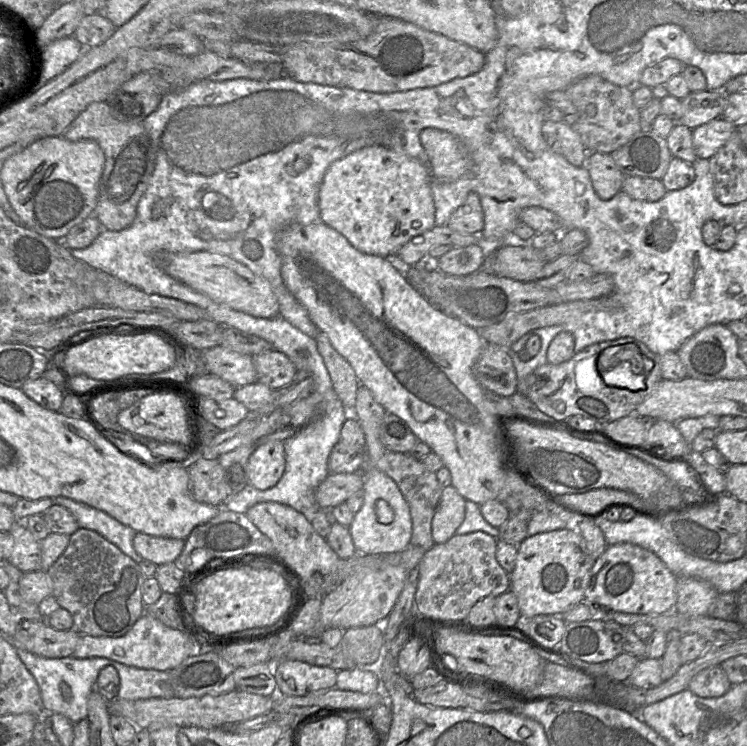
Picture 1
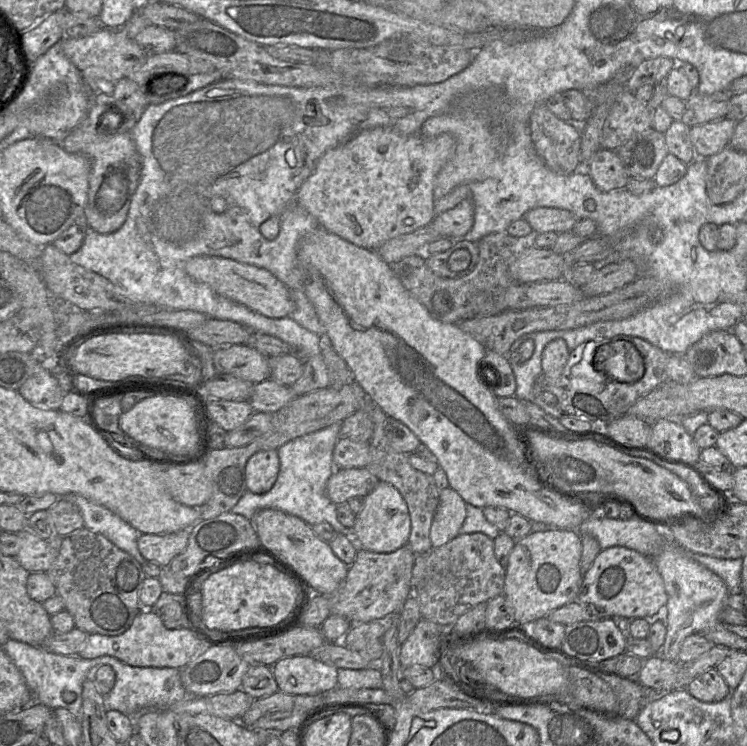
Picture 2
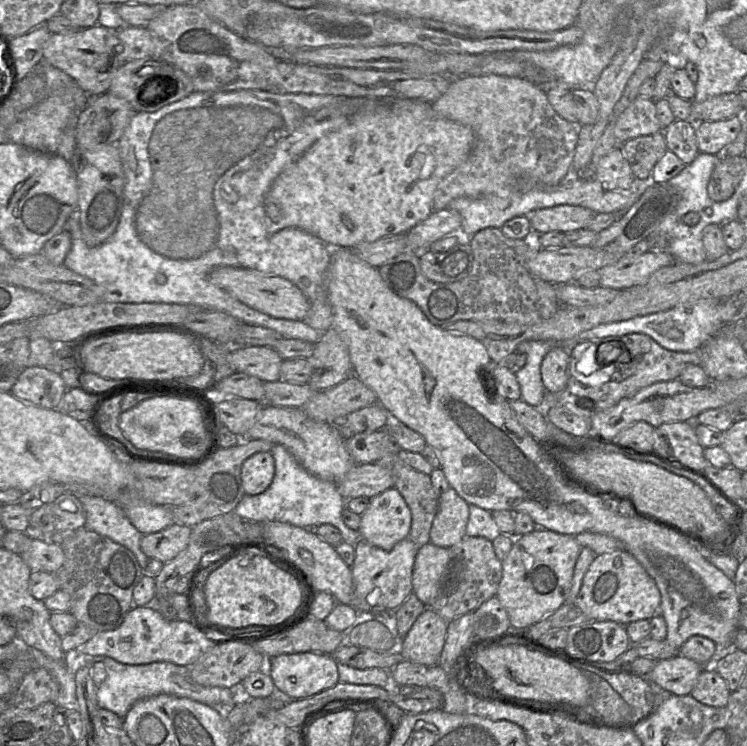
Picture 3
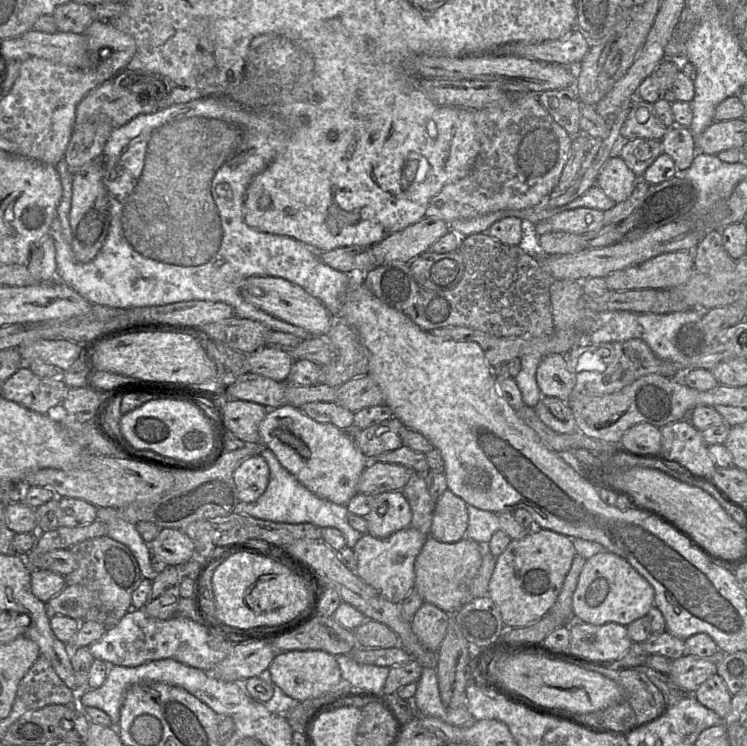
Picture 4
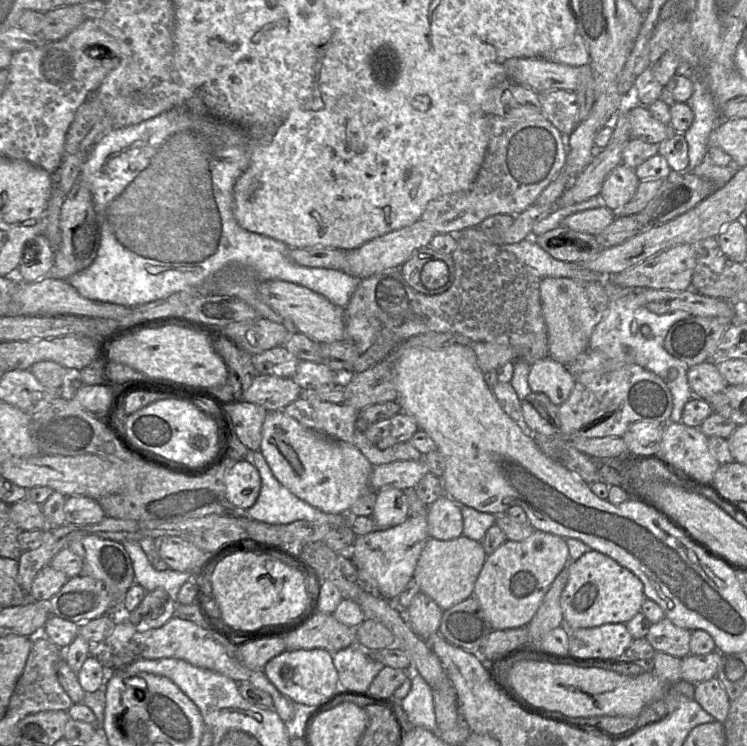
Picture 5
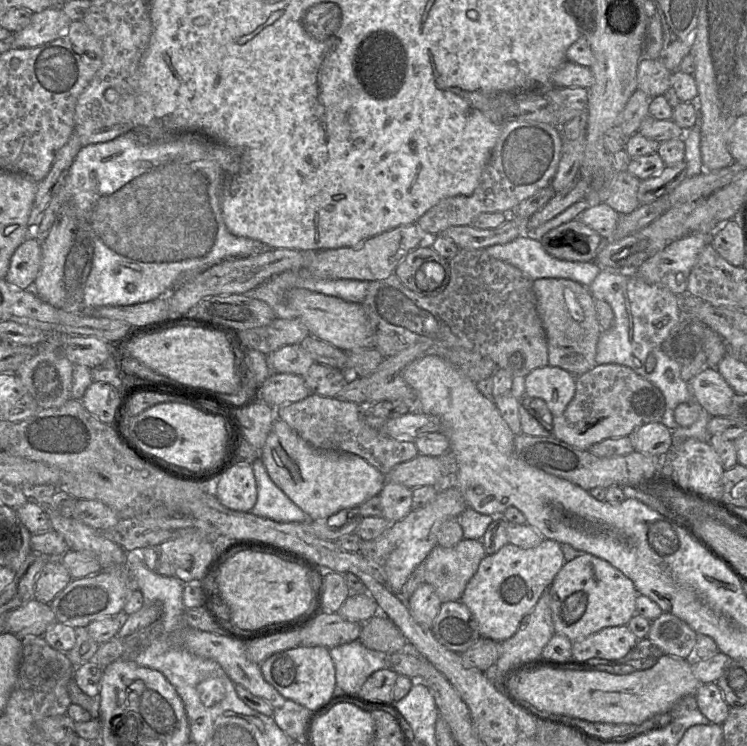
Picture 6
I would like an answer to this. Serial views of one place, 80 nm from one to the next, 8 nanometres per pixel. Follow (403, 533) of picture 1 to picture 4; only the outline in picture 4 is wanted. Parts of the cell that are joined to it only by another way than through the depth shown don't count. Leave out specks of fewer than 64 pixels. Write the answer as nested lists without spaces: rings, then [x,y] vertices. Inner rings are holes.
[[[388,491],[374,497],[370,512],[363,517],[367,520],[368,534],[387,538],[410,526],[412,513],[401,491]]]

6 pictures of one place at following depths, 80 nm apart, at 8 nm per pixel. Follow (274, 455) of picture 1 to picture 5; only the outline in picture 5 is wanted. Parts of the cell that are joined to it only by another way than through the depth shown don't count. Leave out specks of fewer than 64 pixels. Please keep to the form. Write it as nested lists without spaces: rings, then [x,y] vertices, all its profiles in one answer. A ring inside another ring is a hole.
[[[248,460],[237,461],[225,474],[226,497],[235,511],[245,513],[260,494],[261,478],[257,468]]]

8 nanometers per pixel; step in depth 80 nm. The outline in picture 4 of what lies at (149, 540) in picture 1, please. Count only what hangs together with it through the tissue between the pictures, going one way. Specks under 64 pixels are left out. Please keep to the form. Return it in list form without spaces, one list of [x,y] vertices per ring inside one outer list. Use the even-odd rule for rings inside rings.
[[[160,529],[148,545],[151,555],[161,557],[167,565],[186,564],[194,557],[194,544],[180,529]]]

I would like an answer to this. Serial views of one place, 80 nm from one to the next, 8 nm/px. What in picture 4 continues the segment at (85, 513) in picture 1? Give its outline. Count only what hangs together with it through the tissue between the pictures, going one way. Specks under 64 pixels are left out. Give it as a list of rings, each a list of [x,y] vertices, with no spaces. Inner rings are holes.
[[[99,507],[97,519],[107,525],[110,538],[126,545],[135,556],[143,578],[153,581],[157,575],[151,566],[151,551],[149,545],[144,542],[136,525],[125,520],[120,512],[112,507]]]

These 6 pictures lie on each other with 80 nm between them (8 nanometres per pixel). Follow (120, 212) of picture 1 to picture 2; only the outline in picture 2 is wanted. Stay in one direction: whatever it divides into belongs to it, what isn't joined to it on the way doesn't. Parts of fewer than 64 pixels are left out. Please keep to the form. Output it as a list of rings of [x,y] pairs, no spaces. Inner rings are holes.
[[[87,116],[61,142],[65,151],[80,154],[91,163],[87,203],[83,210],[87,227],[99,234],[117,231],[125,222],[132,197],[139,185],[142,159],[130,131],[102,134]]]

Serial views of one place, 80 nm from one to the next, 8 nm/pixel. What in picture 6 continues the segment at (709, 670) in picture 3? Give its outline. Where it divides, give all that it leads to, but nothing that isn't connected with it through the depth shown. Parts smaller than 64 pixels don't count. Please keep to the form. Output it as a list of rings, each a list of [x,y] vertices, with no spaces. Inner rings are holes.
[[[716,682],[701,684],[695,694],[698,709],[711,723],[722,725],[729,714],[730,706]]]

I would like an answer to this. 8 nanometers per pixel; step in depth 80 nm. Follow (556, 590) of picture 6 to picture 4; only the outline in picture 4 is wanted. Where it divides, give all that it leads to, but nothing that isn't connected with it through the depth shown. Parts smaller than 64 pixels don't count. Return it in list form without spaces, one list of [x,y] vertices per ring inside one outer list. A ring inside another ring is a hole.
[[[604,551],[586,559],[572,597],[573,616],[576,621],[595,625],[616,622],[627,626],[647,615],[654,596],[652,585],[626,559]]]

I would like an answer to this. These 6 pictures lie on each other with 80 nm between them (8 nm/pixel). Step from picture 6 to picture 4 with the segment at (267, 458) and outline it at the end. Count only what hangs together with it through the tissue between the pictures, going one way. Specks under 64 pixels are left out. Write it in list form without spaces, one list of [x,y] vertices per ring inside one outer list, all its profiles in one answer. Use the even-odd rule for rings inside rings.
[[[283,404],[268,409],[265,418],[259,425],[260,442],[268,447],[277,457],[281,465],[287,469],[301,484],[320,498],[339,505],[346,505],[355,496],[359,478],[370,463],[360,451],[353,437],[353,429],[344,431],[331,423],[320,423],[290,404]]]

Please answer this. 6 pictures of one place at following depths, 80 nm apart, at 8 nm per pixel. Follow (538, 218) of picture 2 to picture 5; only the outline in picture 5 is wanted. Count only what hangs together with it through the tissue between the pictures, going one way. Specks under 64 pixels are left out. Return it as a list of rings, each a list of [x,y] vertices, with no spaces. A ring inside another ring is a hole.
[[[603,205],[599,208],[586,209],[571,214],[560,225],[596,236],[609,226],[616,217],[614,211]]]

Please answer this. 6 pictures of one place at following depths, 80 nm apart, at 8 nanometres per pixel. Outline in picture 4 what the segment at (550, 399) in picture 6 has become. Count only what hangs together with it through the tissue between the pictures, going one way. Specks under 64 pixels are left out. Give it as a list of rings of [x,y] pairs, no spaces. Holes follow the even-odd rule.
[[[551,353],[542,358],[536,371],[542,396],[568,401],[574,388],[574,378],[568,370],[567,355]]]

